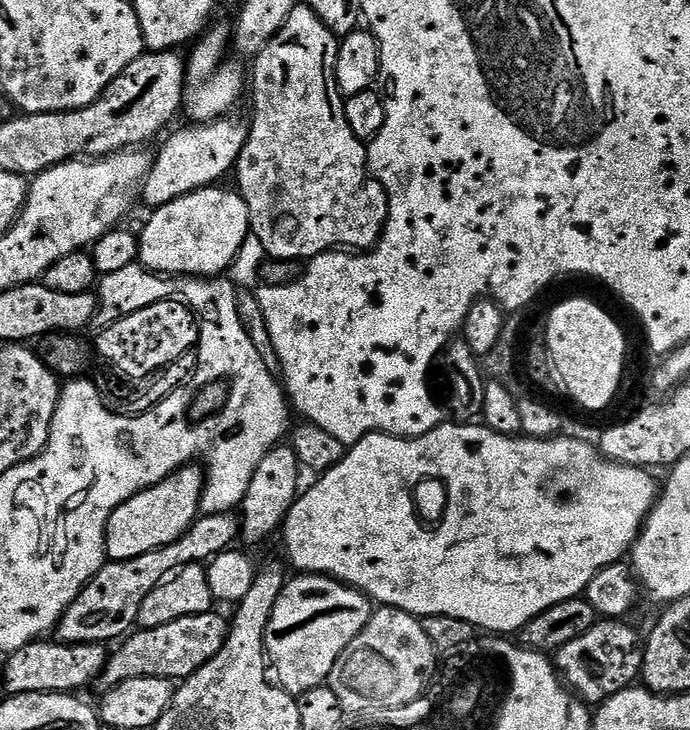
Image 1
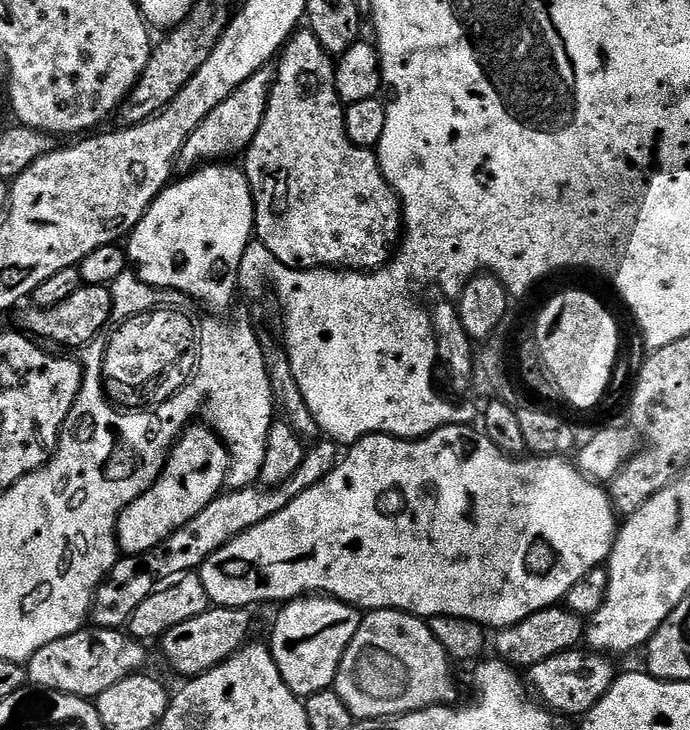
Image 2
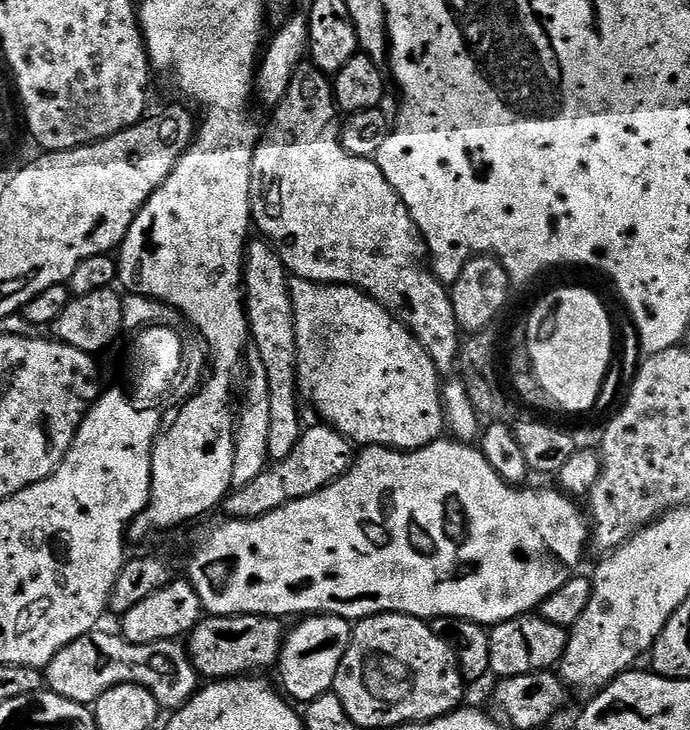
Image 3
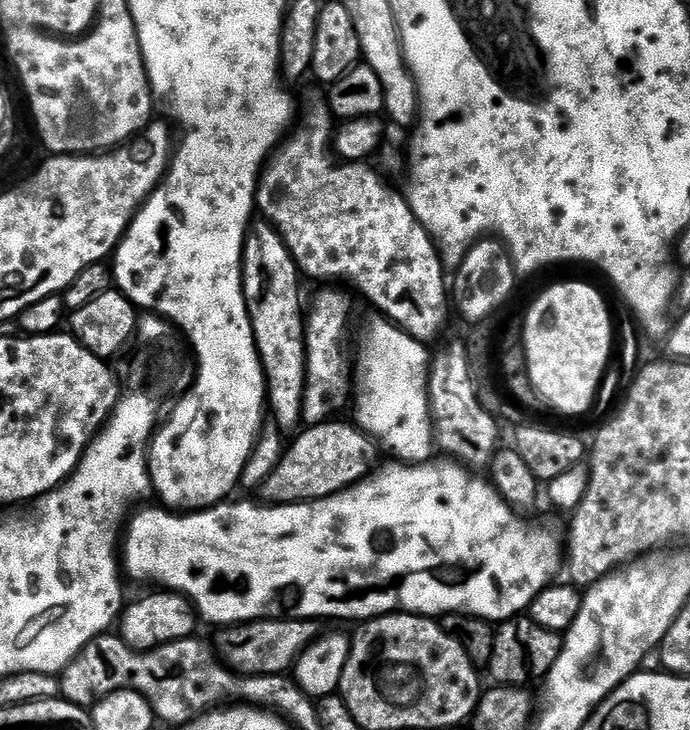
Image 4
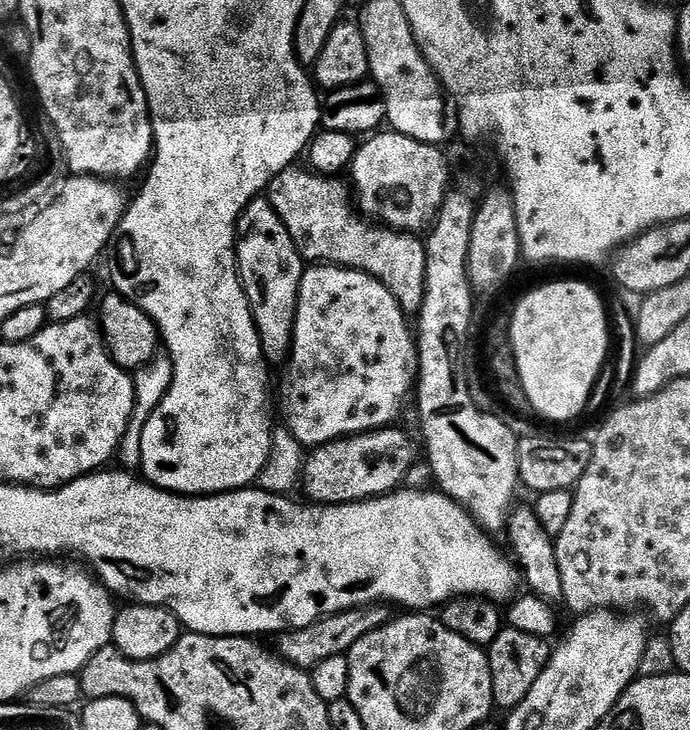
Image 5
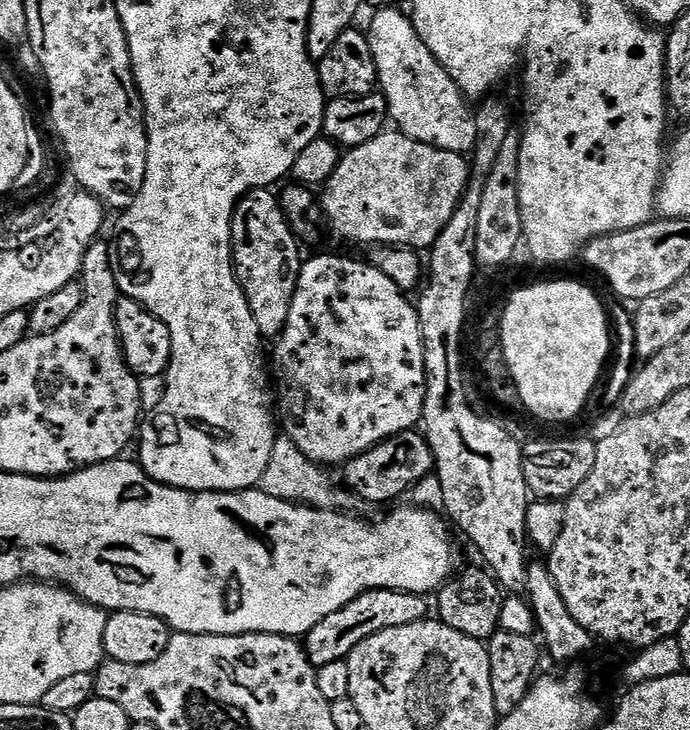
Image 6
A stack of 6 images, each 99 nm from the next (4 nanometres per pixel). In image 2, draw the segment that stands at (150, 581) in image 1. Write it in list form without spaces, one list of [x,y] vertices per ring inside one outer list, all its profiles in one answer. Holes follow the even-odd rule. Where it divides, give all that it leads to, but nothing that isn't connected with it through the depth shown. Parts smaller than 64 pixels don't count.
[[[327,438],[321,439],[319,442],[313,443],[305,451],[302,464],[294,470],[294,474],[290,478],[286,478],[286,482],[282,482],[277,488],[253,486],[251,488],[225,491],[217,496],[215,500],[212,500],[210,506],[206,506],[206,510],[202,510],[202,514],[194,514],[194,518],[190,518],[190,522],[186,522],[186,526],[182,526],[174,534],[170,534],[170,538],[166,538],[156,548],[137,556],[121,555],[112,567],[112,571],[109,572],[107,580],[96,589],[96,597],[92,599],[91,623],[97,628],[123,629],[127,625],[128,619],[134,614],[134,610],[138,610],[138,605],[146,602],[146,598],[150,598],[152,591],[161,582],[171,580],[173,576],[179,576],[182,572],[199,570],[208,561],[210,554],[214,554],[218,549],[226,546],[233,538],[240,536],[246,530],[266,522],[266,518],[278,514],[278,510],[286,510],[286,506],[290,502],[294,502],[294,498],[298,498],[298,494],[310,490],[310,486],[319,484],[324,479],[324,476],[330,474],[333,468],[336,467],[338,463],[338,452],[336,456],[336,451],[338,451],[338,448],[333,441]]]

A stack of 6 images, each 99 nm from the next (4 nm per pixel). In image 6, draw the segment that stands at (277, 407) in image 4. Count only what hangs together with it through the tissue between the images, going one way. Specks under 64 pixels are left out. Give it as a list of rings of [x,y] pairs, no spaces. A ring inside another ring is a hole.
[[[253,188],[241,198],[232,214],[232,262],[236,281],[246,294],[250,314],[254,314],[254,322],[258,322],[261,337],[279,337],[286,326],[286,318],[290,318],[290,306],[302,263],[296,243],[298,237],[292,231],[275,191]]]

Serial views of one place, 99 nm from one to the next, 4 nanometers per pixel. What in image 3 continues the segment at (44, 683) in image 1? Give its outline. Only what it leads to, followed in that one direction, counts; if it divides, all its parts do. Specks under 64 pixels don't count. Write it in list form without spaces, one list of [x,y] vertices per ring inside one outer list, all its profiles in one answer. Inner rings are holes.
[[[93,630],[87,632],[82,638],[70,642],[46,665],[46,688],[47,691],[58,694],[70,702],[78,702],[85,706],[95,705],[106,690],[123,684],[137,684],[150,694],[154,694],[156,703],[164,710],[175,710],[181,708],[190,697],[198,690],[198,673],[192,665],[192,658],[188,655],[187,647],[183,643],[174,640],[163,640],[162,642],[150,642],[149,644],[135,644],[124,639],[123,635],[111,636],[108,632]]]

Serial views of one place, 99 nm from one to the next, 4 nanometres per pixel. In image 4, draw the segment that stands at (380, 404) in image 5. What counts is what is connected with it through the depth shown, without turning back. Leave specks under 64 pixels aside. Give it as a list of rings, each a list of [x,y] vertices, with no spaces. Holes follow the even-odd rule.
[[[324,286],[320,293],[312,300],[312,309],[306,312],[304,326],[304,345],[306,346],[306,375],[304,377],[304,405],[302,406],[301,421],[305,425],[323,424],[331,421],[335,412],[340,412],[344,407],[349,407],[354,396],[354,368],[348,364],[348,356],[344,353],[344,339],[348,336],[348,323],[352,320],[352,300],[344,292],[339,292],[339,287]]]

